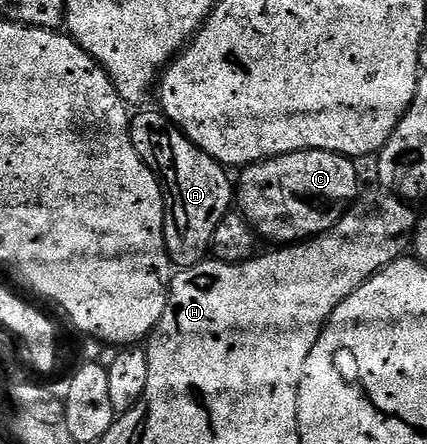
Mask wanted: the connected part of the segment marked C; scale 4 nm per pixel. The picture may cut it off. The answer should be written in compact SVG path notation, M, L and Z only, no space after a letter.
M299 150L293 154L283 154L277 158L268 158L265 162L256 162L254 165L243 167L239 171L240 182L238 178L234 186L234 202L238 207L239 213L243 214L244 218L251 224L253 230L256 231L261 239L269 238L270 241L276 242L272 244L295 244L302 242L309 238L314 238L318 234L326 233L343 214L348 213L352 209L354 203L361 197L361 195L359 196L360 174L356 171L356 166L357 163L353 159L347 158L345 154L335 154L334 152L326 152L325 150Z

